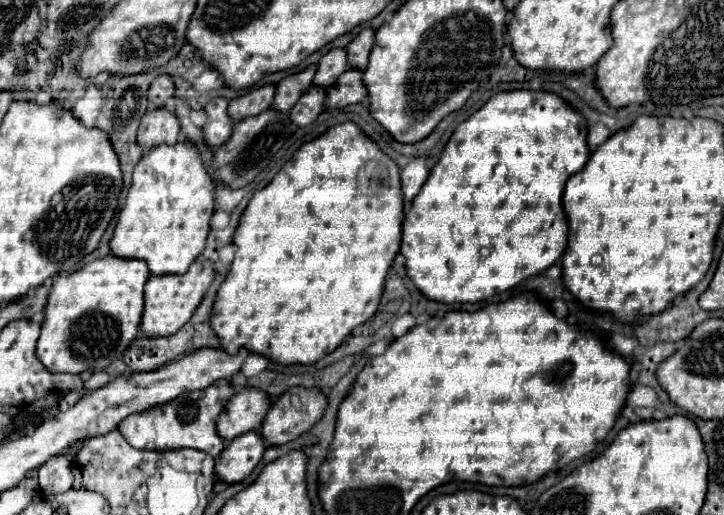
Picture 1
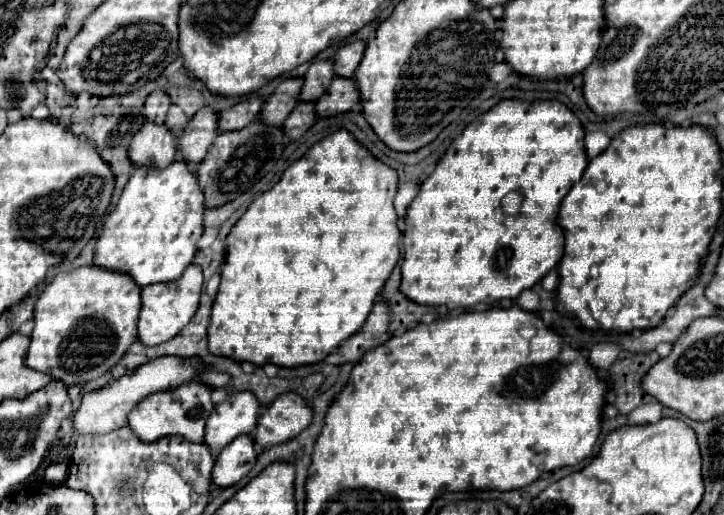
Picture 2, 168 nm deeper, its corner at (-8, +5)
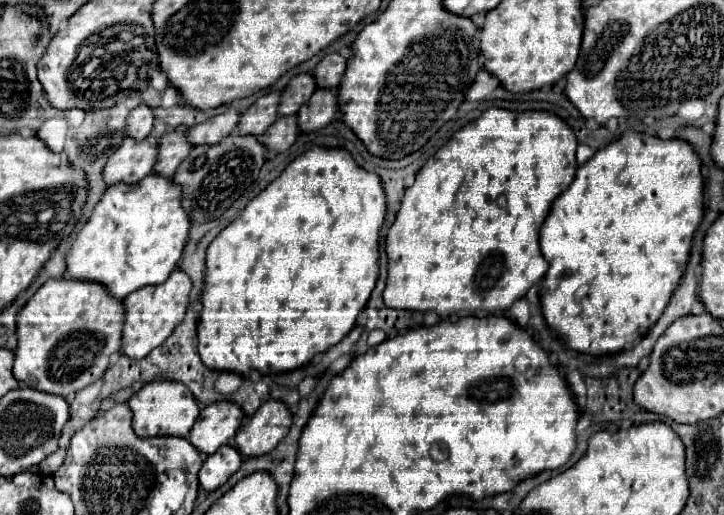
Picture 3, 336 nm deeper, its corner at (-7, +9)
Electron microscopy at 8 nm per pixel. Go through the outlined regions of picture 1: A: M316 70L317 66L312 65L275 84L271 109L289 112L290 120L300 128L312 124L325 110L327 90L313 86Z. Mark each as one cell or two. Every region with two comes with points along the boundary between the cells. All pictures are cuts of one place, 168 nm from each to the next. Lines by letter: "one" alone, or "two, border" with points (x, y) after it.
A: two, border (313, 86), (299, 97), (289, 111)

